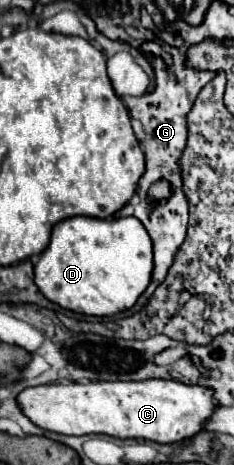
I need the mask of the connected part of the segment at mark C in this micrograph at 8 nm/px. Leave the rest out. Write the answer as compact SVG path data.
M139 380L139 382L57 382L27 388L17 396L17 402L25 416L59 434L83 436L105 434L113 438L151 440L159 444L173 444L193 438L205 428L209 416L213 416L217 402L213 390L197 384L183 384L177 380Z

